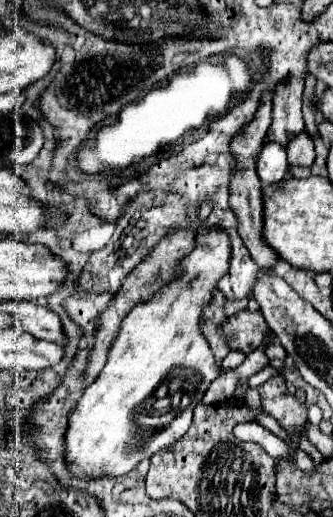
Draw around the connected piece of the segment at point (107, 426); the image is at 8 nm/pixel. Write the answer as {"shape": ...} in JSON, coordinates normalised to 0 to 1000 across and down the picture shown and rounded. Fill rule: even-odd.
{"shape":[[[661,445],[637,449],[595,449],[589,456],[589,480],[577,484],[571,495],[547,503],[553,534],[505,545],[492,557],[480,557],[456,580],[414,588],[366,623],[330,677],[324,677],[324,696],[294,731],[252,754],[240,778],[210,793],[204,801],[204,828],[192,839],[192,890],[210,901],[216,925],[240,928],[300,928],[300,925],[360,925],[384,917],[396,905],[414,901],[420,890],[450,886],[474,870],[505,870],[559,839],[577,816],[577,793],[589,781],[607,774],[613,758],[625,754],[631,739],[643,739],[661,727],[661,712],[643,704],[643,689],[625,673],[625,662],[601,646],[607,631],[607,600],[631,584],[637,565],[649,561],[649,545],[661,534],[685,522],[691,507],[691,464],[679,453]],[[492,739],[492,770],[511,774],[511,785],[541,789],[541,797],[523,805],[523,812],[468,832],[456,843],[426,847],[414,839],[414,824],[402,816],[408,789],[438,774],[468,762],[480,743]]]}

